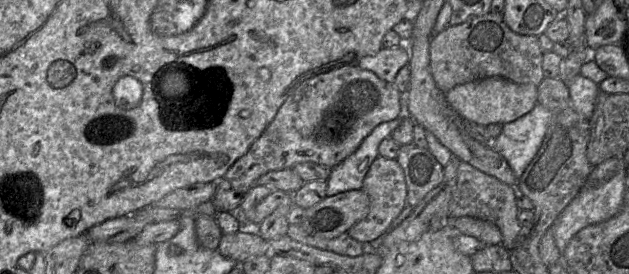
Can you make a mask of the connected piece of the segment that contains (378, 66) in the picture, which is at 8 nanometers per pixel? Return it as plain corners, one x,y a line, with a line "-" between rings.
405,44
390,49
382,48
377,54
360,58
356,64
372,71
380,79
393,83
399,70
408,65
410,48

